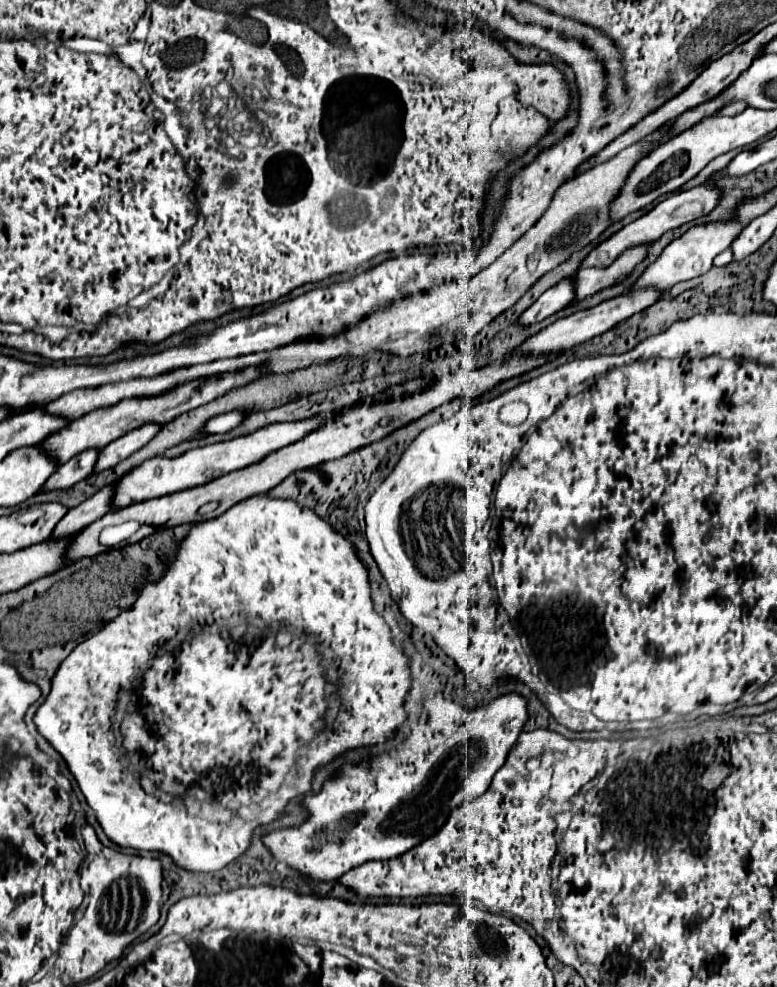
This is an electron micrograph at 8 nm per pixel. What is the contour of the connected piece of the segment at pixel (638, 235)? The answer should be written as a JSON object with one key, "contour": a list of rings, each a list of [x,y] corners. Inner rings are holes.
{"contour":[[[695,186],[691,190],[685,190],[685,192],[675,192],[671,194],[669,198],[661,200],[653,210],[649,210],[647,214],[643,214],[641,218],[637,218],[635,222],[623,226],[619,232],[611,234],[607,240],[603,240],[601,244],[597,244],[579,264],[579,268],[589,268],[589,266],[611,266],[617,258],[617,254],[633,248],[633,246],[639,246],[639,244],[649,244],[657,238],[661,238],[667,230],[671,228],[679,228],[691,220],[697,220],[705,214],[709,214],[715,204],[719,200],[719,188],[717,186]]]}

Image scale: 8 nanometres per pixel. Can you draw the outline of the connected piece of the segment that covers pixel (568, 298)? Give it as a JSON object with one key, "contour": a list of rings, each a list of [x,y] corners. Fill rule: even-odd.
{"contour":[[[573,276],[563,278],[561,282],[557,282],[555,286],[551,286],[549,290],[545,290],[521,316],[521,322],[539,322],[547,316],[551,316],[553,312],[569,306],[573,302]]]}

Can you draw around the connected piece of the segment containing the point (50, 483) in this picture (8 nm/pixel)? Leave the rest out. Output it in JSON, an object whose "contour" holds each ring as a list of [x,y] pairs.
{"contour":[[[85,450],[85,452],[77,454],[77,458],[71,458],[69,462],[61,464],[61,466],[57,468],[57,472],[45,482],[43,490],[69,488],[69,486],[77,484],[79,480],[85,480],[87,476],[91,476],[99,452],[101,452],[101,450],[89,450],[89,452]]]}

